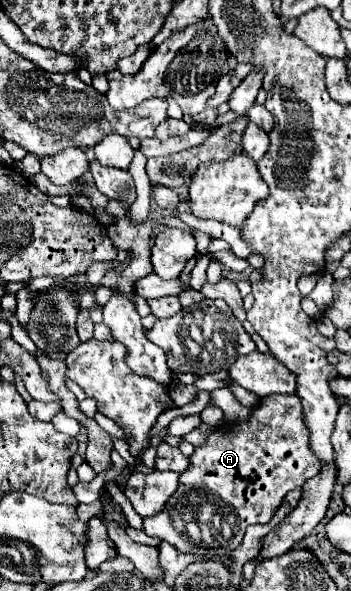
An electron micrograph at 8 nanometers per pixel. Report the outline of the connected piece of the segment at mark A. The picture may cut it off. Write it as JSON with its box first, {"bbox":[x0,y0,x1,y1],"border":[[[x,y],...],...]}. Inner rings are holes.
{"bbox":[143,396,321,558],"border":[[[267,396],[259,402],[247,422],[223,424],[189,456],[187,470],[179,476],[175,494],[167,500],[165,510],[157,516],[143,518],[147,536],[173,544],[179,552],[209,558],[209,554],[231,554],[243,540],[247,526],[265,524],[273,518],[287,492],[303,486],[321,472],[321,462],[309,448],[309,430],[303,422],[301,400],[291,396]]]}

